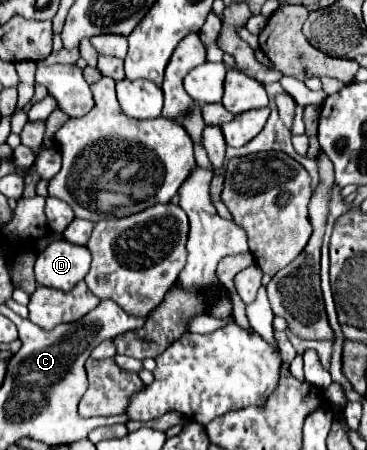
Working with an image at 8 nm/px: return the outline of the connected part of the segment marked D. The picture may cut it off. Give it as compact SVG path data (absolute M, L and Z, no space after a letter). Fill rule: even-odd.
M54 240L46 250L38 254L34 276L40 286L72 290L90 268L90 252L86 246L70 244L66 240Z

